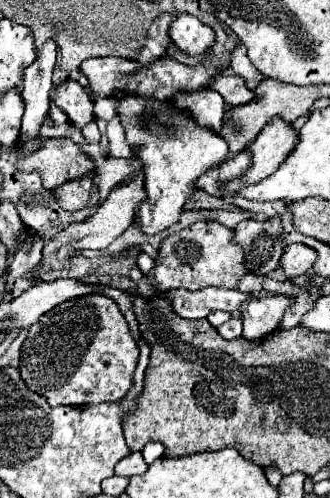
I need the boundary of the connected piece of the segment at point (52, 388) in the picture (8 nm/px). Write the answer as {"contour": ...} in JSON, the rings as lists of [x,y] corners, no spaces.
{"contour":[[[100,293],[66,301],[48,311],[30,327],[20,353],[22,381],[34,393],[44,395],[52,407],[120,401],[132,387],[136,365],[136,339],[118,305]]]}

